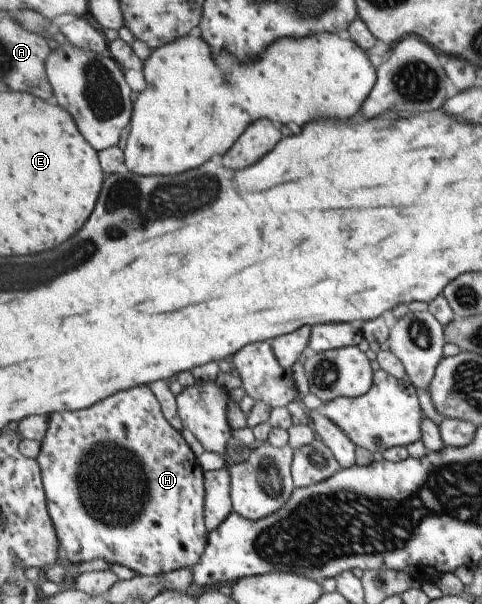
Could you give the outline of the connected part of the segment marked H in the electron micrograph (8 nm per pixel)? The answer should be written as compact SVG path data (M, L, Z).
M134 387L128 391L120 391L106 401L96 403L90 409L82 411L62 411L56 415L50 415L50 429L42 440L41 452L37 457L41 470L43 471L43 482L47 495L48 509L52 516L56 531L59 533L61 550L64 550L64 557L71 563L81 564L82 562L104 559L108 563L125 565L131 567L137 574L157 576L167 574L180 568L192 568L203 558L208 547L210 532L205 519L206 483L205 469L201 466L194 451L190 449L188 441L163 414L162 404L155 396L150 387Z

